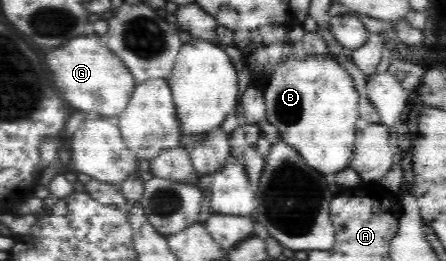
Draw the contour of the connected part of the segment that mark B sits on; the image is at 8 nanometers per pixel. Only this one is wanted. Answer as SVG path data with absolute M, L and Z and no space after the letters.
M331 54L308 56L287 56L277 67L262 89L265 108L267 108L267 122L277 128L283 142L297 150L305 162L316 171L325 175L335 175L349 167L352 158L356 136L361 122L359 110L360 92L353 84L353 78L345 68L333 60Z

